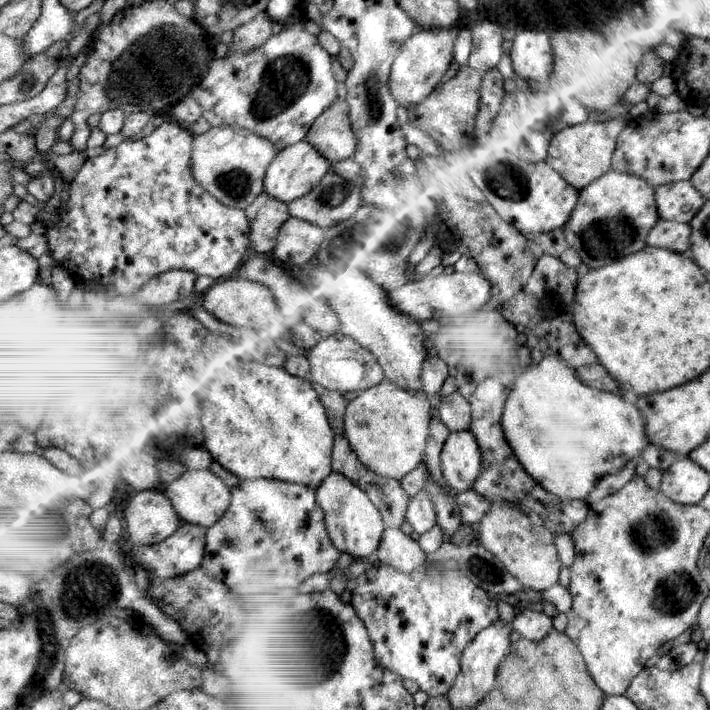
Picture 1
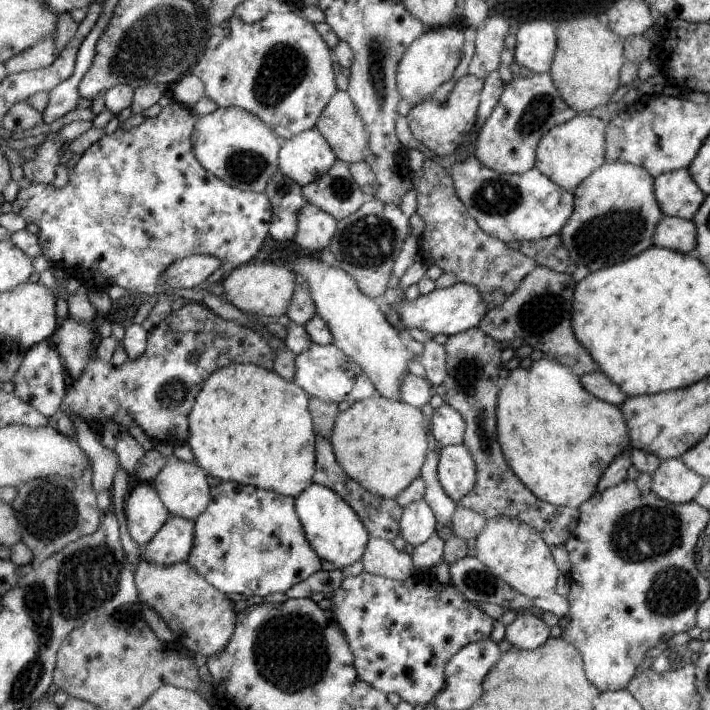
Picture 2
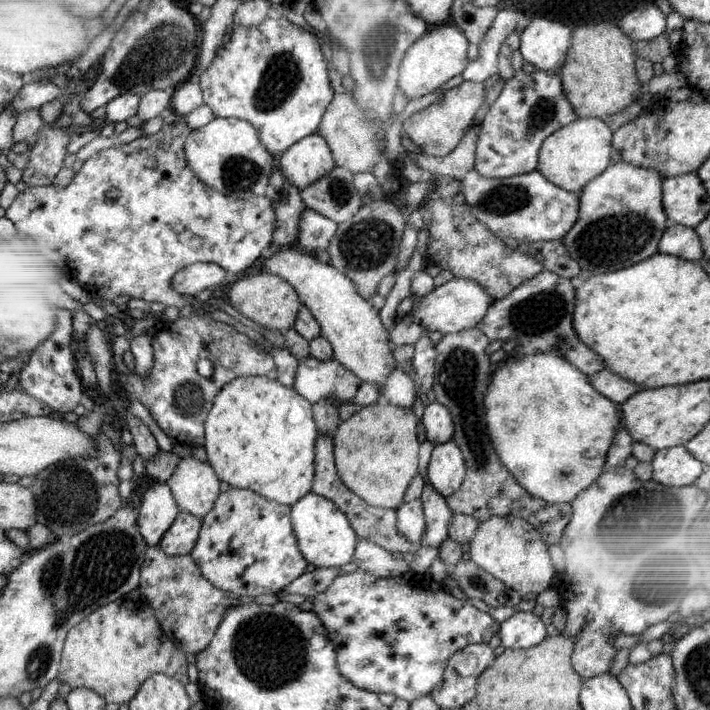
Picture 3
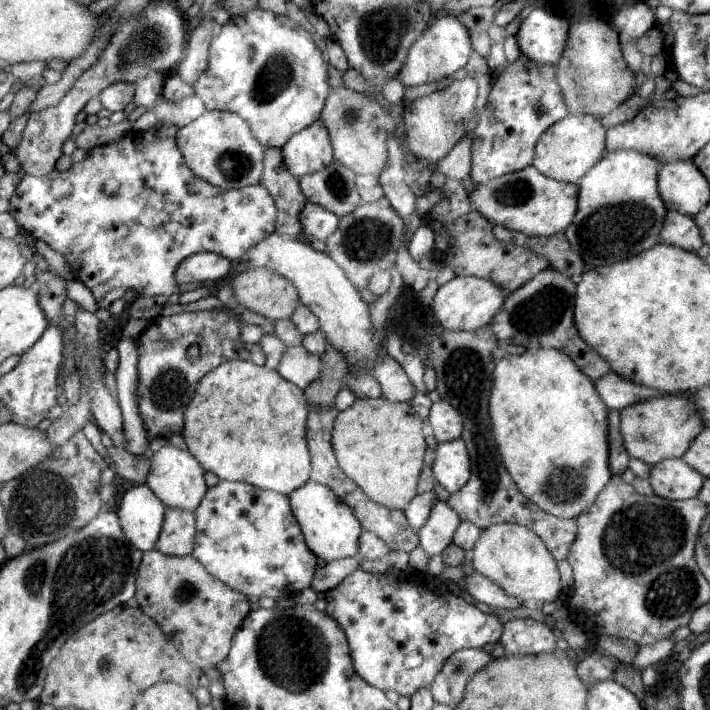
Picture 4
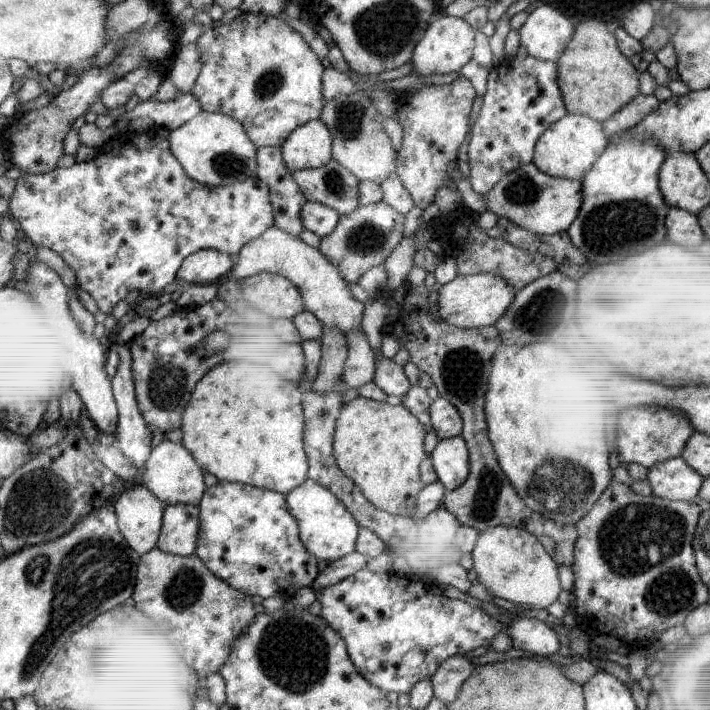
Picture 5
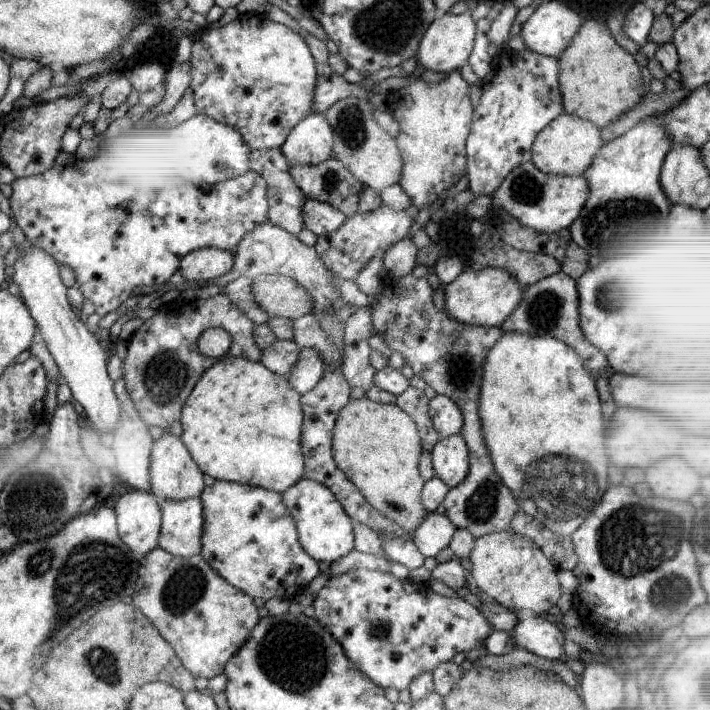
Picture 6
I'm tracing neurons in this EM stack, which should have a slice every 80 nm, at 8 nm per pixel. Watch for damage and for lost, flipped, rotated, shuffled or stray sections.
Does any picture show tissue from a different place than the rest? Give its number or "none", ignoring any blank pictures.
none

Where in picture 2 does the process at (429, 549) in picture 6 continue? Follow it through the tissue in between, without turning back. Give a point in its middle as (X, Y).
(444, 506)

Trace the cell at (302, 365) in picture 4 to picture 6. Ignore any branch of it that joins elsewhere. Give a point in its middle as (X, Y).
(280, 357)

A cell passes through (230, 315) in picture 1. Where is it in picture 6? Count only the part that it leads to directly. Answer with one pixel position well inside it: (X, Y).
(284, 298)

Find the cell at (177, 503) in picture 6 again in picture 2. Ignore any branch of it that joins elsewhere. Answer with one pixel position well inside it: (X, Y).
(174, 544)

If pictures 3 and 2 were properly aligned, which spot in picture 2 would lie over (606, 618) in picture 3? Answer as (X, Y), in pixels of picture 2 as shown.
(618, 629)

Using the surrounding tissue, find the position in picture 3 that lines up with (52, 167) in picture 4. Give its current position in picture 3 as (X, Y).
(52, 176)

